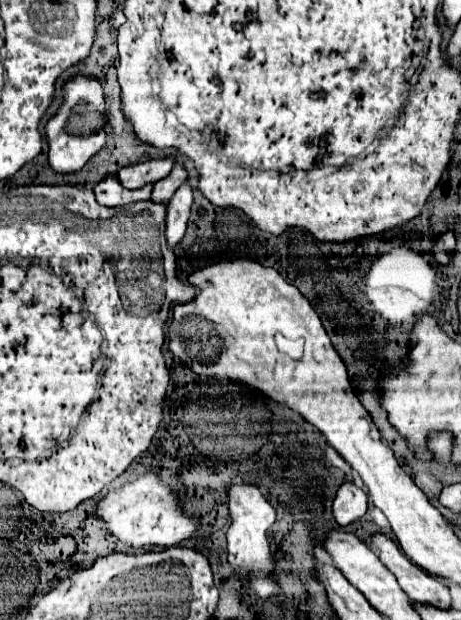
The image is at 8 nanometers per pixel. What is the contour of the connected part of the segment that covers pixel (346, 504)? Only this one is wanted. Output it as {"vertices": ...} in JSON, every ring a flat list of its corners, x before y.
{"vertices":[[343,483,333,501,333,515,339,525,349,525,361,519,367,511,367,493,355,483]]}

